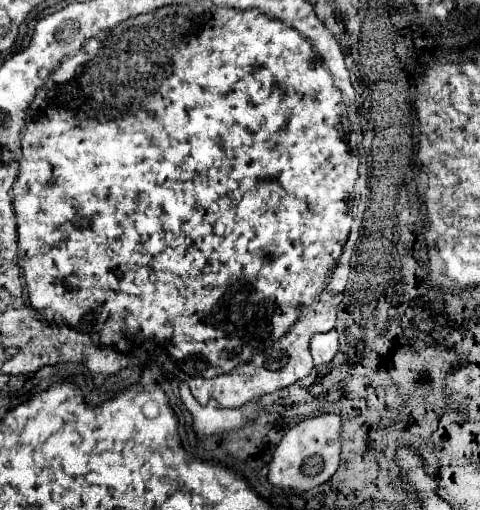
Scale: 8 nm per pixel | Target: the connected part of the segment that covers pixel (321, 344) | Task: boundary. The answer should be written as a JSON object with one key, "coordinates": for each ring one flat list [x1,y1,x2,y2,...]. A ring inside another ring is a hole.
{"coordinates":[[330,330,326,334,316,334,316,338,312,338,312,342,310,342,310,350,312,350,312,358,314,358,316,366,332,362,332,358,338,352,338,334,336,334,336,330]]}

